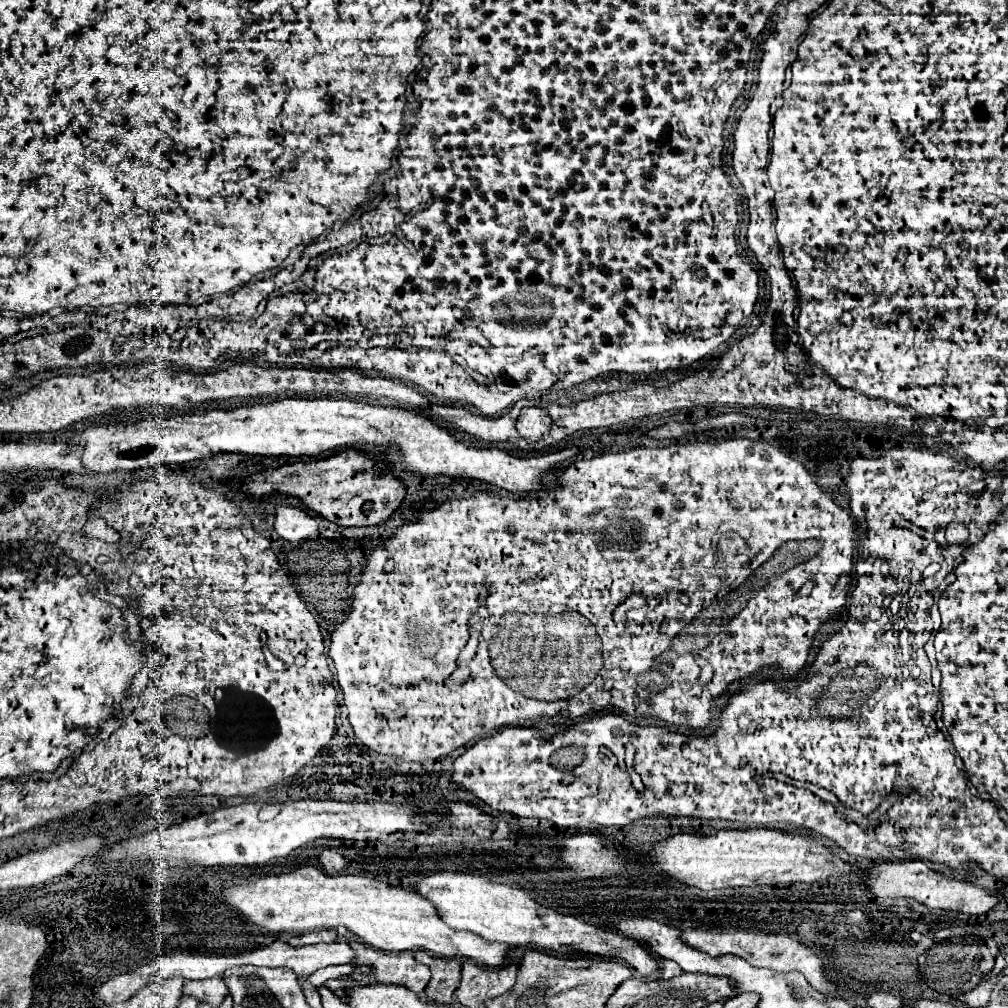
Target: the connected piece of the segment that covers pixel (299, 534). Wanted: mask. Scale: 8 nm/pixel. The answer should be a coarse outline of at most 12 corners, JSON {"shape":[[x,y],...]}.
{"shape":[[276,504],[274,528],[288,542],[318,532],[318,520],[292,504]]}

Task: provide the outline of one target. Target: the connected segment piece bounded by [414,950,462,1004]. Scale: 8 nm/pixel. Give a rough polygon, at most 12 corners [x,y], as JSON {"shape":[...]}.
{"shape":[[424,950],[414,958],[432,970],[428,998],[450,1004],[460,986],[462,962],[432,958]]}

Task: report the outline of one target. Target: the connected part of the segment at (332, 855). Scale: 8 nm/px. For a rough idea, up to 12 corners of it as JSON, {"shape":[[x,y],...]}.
{"shape":[[322,850],[326,874],[340,874],[346,860],[336,850]]}

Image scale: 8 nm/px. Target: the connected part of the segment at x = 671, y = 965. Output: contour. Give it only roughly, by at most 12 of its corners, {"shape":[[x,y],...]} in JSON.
{"shape":[[665,958],[658,960],[659,975],[665,980],[683,973],[680,966]]}

